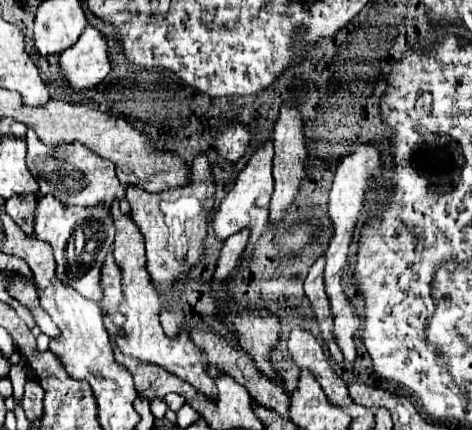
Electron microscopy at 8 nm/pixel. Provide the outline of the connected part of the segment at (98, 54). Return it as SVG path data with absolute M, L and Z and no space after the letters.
M86 26L78 42L60 54L60 70L74 92L96 88L110 72L106 38L96 28Z

